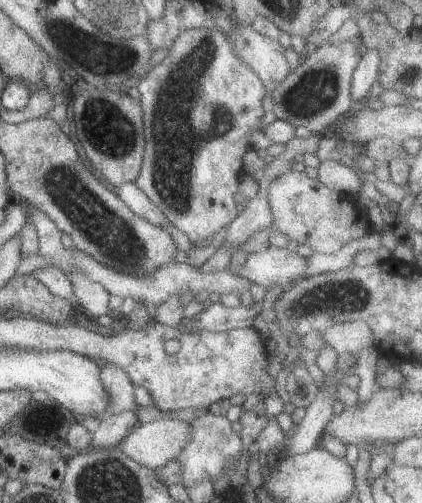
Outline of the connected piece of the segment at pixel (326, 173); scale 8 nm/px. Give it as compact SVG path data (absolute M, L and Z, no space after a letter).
M328 158L319 162L317 179L337 193L357 194L361 187L360 178L352 167L343 166L339 161Z

